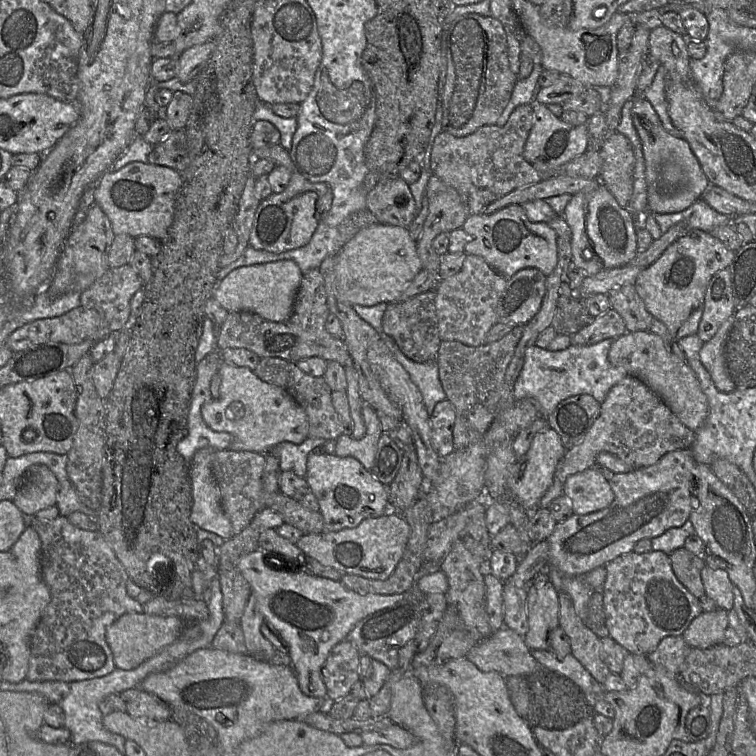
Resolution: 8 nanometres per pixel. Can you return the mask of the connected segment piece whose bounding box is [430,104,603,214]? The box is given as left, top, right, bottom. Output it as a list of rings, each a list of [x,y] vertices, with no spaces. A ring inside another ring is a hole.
[[[523,104],[513,110],[503,126],[497,124],[482,126],[464,137],[455,137],[441,131],[433,141],[430,170],[434,176],[456,189],[465,198],[471,214],[482,213],[490,203],[504,195],[552,176],[599,179],[603,161],[598,151],[587,150],[563,164],[555,172],[535,169],[523,156],[532,124],[533,105]]]

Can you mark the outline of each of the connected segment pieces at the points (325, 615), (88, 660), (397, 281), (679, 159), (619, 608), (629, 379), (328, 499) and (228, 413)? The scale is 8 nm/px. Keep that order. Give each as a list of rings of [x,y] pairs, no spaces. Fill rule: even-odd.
[[[261,549],[248,553],[237,562],[237,568],[247,580],[254,595],[257,607],[264,619],[281,636],[292,660],[292,667],[296,674],[300,690],[309,697],[327,699],[326,686],[322,677],[322,668],[331,651],[339,642],[347,639],[355,625],[365,617],[378,611],[390,608],[408,596],[402,594],[359,594],[341,583],[312,574],[304,568],[291,567],[284,559],[275,554],[268,554]]]
[[[61,515],[53,520],[39,520],[35,517],[31,527],[41,540],[41,570],[50,591],[50,602],[31,635],[26,679],[31,682],[71,682],[109,674],[116,666],[106,641],[107,628],[120,616],[126,613],[142,613],[144,609],[142,604],[127,593],[126,583],[129,576],[125,568],[99,530],[80,529],[68,517]]]
[[[372,224],[360,230],[337,254],[335,293],[339,301],[349,306],[392,303],[421,269],[417,241],[412,239],[409,228]]]
[[[643,96],[632,99],[631,117],[641,140],[645,159],[648,209],[652,213],[676,213],[701,198],[709,185],[701,165],[684,138],[668,133],[652,105]]]
[[[661,551],[647,553],[630,552],[620,555],[605,566],[607,576],[604,583],[604,612],[609,636],[630,654],[647,656],[660,641],[668,636],[681,636],[692,620],[703,613],[700,601],[692,595],[675,576],[669,556]]]
[[[626,375],[610,389],[601,403],[598,418],[586,436],[573,448],[566,450],[557,465],[554,479],[564,484],[570,475],[595,466],[596,457],[601,452],[609,452],[617,456],[633,469],[648,467],[657,463],[668,452],[691,447],[695,439],[696,433],[686,427],[655,392],[637,377]]]
[[[313,453],[307,458],[306,468],[306,482],[317,498],[323,516],[323,532],[355,528],[364,519],[390,511],[388,488],[355,458]]]
[[[222,362],[218,369],[221,377],[219,397],[210,399],[202,407],[202,417],[213,431],[227,432],[232,436],[229,447],[234,451],[251,451],[267,454],[281,442],[301,444],[308,437],[308,420],[304,410],[282,388],[261,381],[252,370]]]

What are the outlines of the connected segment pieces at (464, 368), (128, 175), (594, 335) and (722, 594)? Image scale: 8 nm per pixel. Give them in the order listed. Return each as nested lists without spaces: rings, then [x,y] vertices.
[[[515,326],[501,339],[477,347],[459,341],[441,341],[437,365],[444,392],[456,412],[453,428],[455,450],[465,449],[479,441],[498,412],[509,407],[503,395],[505,376],[522,334],[523,327]]]
[[[131,162],[117,171],[105,172],[98,181],[94,199],[109,218],[116,235],[127,234],[133,238],[149,236],[161,240],[173,223],[175,199],[181,183],[182,175],[177,170],[150,163]]]
[[[613,308],[591,321],[572,336],[572,344],[593,345],[605,339],[616,339],[625,334],[626,326],[621,315]]]
[[[705,565],[701,571],[701,579],[705,590],[704,595],[714,600],[718,608],[726,611],[733,609],[734,584],[725,570],[713,569]]]

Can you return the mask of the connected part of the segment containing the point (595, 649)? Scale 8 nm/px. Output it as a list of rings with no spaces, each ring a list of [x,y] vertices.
[[[559,592],[558,601],[559,627],[569,639],[571,654],[602,685],[610,671],[601,658],[601,639],[577,616],[567,593]]]

